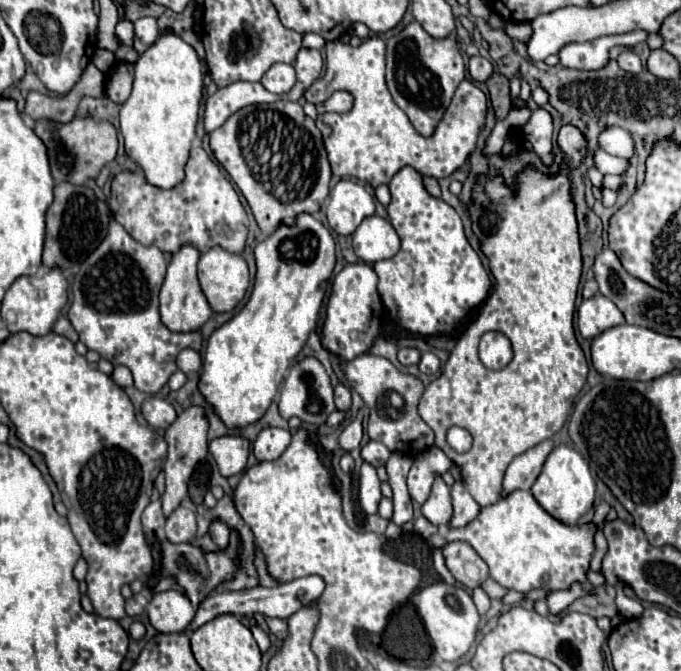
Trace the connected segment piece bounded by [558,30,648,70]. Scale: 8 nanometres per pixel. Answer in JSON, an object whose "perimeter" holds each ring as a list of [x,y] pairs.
{"perimeter":[[[636,30],[630,34],[620,34],[620,36],[604,36],[596,38],[592,42],[584,44],[568,44],[560,50],[560,64],[566,68],[576,68],[576,70],[600,70],[608,64],[608,50],[612,46],[632,46],[638,42],[646,40],[646,32]]]}

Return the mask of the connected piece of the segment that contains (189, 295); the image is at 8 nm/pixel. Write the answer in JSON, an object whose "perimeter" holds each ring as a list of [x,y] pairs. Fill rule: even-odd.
{"perimeter":[[[184,246],[180,252],[172,254],[172,260],[168,264],[166,280],[160,290],[160,316],[162,316],[162,324],[172,332],[184,332],[184,334],[196,332],[208,322],[208,318],[212,314],[210,304],[204,298],[198,278],[196,278],[198,258],[200,258],[200,252],[196,248]]]}

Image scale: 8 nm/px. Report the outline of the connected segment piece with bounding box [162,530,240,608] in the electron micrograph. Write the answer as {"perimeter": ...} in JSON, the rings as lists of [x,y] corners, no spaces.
{"perimeter":[[[236,530],[230,532],[230,544],[224,550],[216,552],[204,552],[200,546],[192,546],[190,542],[184,544],[172,544],[168,540],[162,542],[162,574],[172,576],[176,584],[182,588],[182,592],[188,596],[194,608],[200,606],[200,602],[218,590],[222,582],[228,582],[238,572],[238,546],[240,546],[240,534]]]}

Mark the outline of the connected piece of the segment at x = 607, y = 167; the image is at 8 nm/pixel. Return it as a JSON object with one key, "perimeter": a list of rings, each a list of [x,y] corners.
{"perimeter":[[[598,150],[596,152],[598,160],[596,160],[596,168],[602,172],[602,174],[624,174],[628,172],[628,160],[624,158],[616,158],[616,156],[610,156],[606,154],[604,150]]]}

